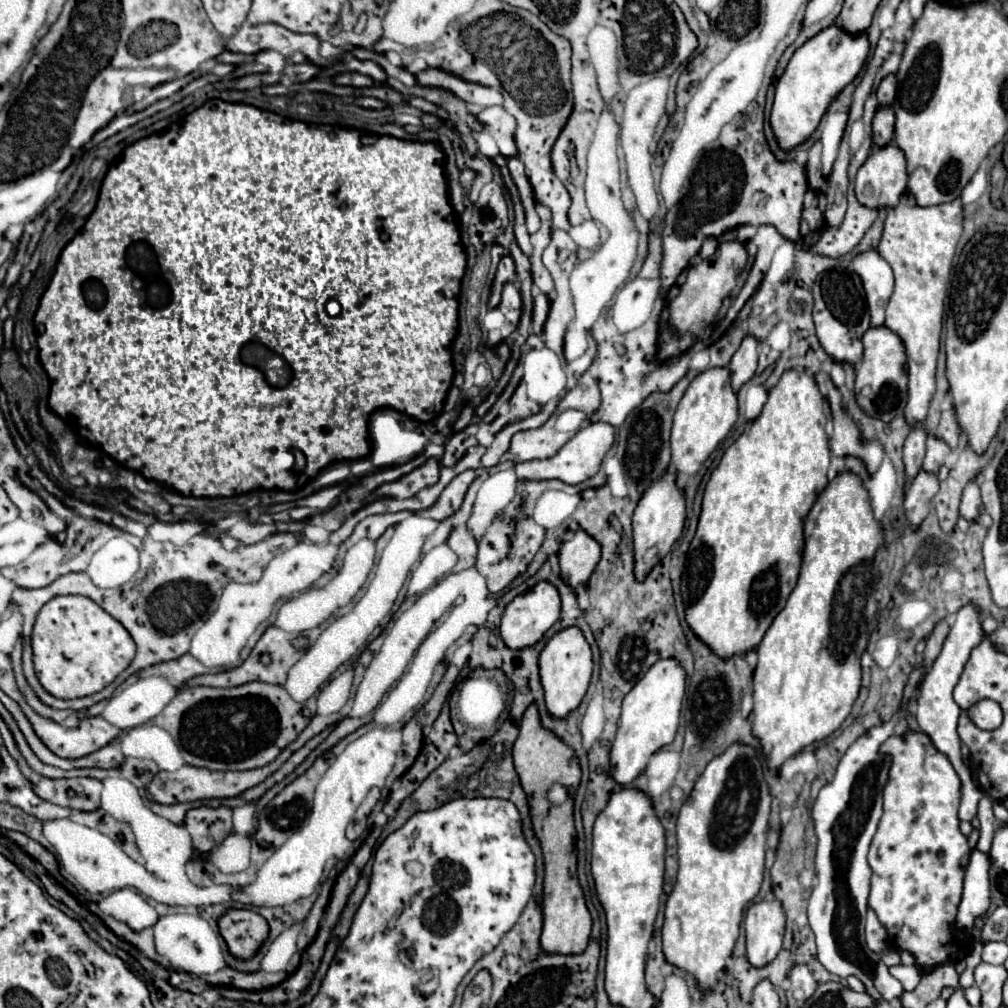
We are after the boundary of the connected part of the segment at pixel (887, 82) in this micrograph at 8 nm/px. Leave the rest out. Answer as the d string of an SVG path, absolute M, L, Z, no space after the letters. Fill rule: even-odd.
M890 74L882 80L878 92L876 92L876 98L878 98L878 104L880 106L890 106L894 102L894 94L896 94L896 76Z

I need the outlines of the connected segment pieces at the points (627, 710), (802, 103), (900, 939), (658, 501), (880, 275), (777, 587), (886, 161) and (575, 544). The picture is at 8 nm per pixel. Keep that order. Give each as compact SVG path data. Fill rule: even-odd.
M658 660L626 694L616 740L610 750L610 776L620 786L632 784L646 770L650 756L674 740L684 698L684 680L686 674L676 660Z
M838 26L822 30L818 36L800 46L790 58L784 74L776 82L774 106L770 114L770 128L778 140L778 146L788 152L806 142L818 128L828 106L836 96L858 76L868 56L866 32L850 36Z
M908 730L904 736L890 736L880 746L880 754L888 754L892 764L884 786L884 814L868 852L868 864L872 868L868 908L876 912L886 928L888 946L898 952L910 952L918 968L936 968L946 962L956 962L972 950L970 932L960 930L954 922L962 898L964 866L970 856L968 840L958 828L960 778L948 762L948 756L940 754L924 732Z
M666 472L660 480L656 480L638 502L632 520L632 538L634 538L634 576L638 582L646 578L646 574L670 552L674 542L680 538L684 520L686 520L686 506L684 494L676 486L676 474Z
M876 250L864 252L852 260L854 272L862 278L866 302L870 310L870 326L878 328L884 324L884 310L894 288L894 274L888 262L880 258Z
M786 370L778 384L768 392L768 402L762 414L730 448L726 448L718 468L712 472L704 488L698 530L686 554L686 572L682 572L680 592L690 630L718 658L728 660L754 650L796 586L800 550L804 548L804 518L816 502L816 496L828 484L826 472L830 464L830 448L824 432L826 418L822 414L822 402L824 398L812 376Z
M888 144L886 148L872 150L870 158L858 170L854 192L856 192L856 198L862 206L876 208L876 210L878 208L892 208L900 200L900 196L906 192L906 180L908 180L908 174L906 174L904 154L894 144Z
M578 530L572 540L564 542L558 552L560 576L570 588L586 584L600 560L600 546L584 530Z

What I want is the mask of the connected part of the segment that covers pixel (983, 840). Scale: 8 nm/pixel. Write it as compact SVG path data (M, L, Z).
M984 796L980 800L978 806L978 820L980 820L980 840L978 840L978 850L980 852L988 852L992 846L992 838L994 838L994 814L992 814L992 800L988 796Z

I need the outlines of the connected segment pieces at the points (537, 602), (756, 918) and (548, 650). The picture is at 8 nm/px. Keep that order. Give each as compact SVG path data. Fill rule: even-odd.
M540 582L532 590L528 590L526 594L520 594L506 606L502 624L500 624L500 636L502 636L504 644L512 650L522 650L524 646L534 646L546 634L546 630L558 620L558 616L560 616L558 590L548 582Z
M778 900L752 904L744 918L746 958L752 966L766 966L776 958L784 938L784 910Z
M574 626L558 632L556 636L552 636L548 640L544 650L540 652L538 664L540 664L544 700L546 700L546 708L548 708L550 716L566 718L582 702L582 698L588 690L588 684L590 684L590 676L592 676L592 650L590 650L586 638Z

